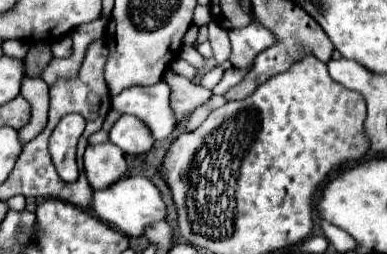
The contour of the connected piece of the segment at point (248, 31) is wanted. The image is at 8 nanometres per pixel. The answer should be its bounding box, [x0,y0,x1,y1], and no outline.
[228,19,274,69]

